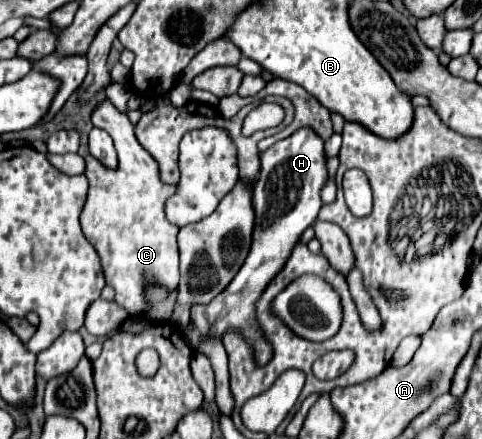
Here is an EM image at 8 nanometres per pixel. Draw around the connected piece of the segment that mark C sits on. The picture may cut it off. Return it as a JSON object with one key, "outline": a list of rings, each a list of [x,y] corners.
{"outline":[[[104,101],[92,113],[92,123],[110,133],[120,165],[116,171],[110,171],[92,155],[84,158],[84,173],[90,181],[90,189],[80,213],[80,225],[100,255],[106,285],[116,291],[114,301],[130,315],[144,315],[150,309],[144,295],[146,285],[164,285],[168,291],[178,287],[178,227],[168,223],[164,213],[164,203],[176,193],[176,189],[160,181],[156,161],[144,147],[140,147],[134,135],[134,125],[126,113],[120,113],[110,101]]]}

